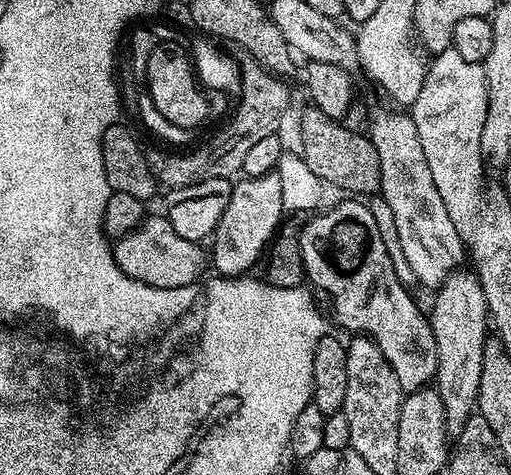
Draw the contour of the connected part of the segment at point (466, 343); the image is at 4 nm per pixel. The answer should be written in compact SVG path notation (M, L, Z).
M455 271L446 278L443 285L438 286L433 294L434 306L428 309L430 326L436 335L436 347L438 348L438 375L436 388L440 399L444 403L446 412L447 434L457 435L464 427L466 420L475 412L478 400L478 388L480 387L480 371L484 365L484 343L488 336L488 310L482 285L478 282L478 274L474 271L462 273Z

